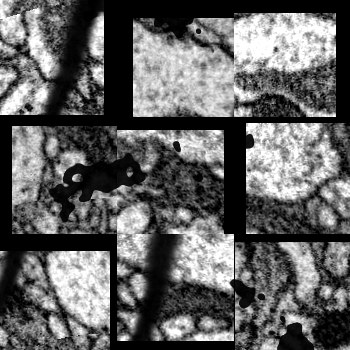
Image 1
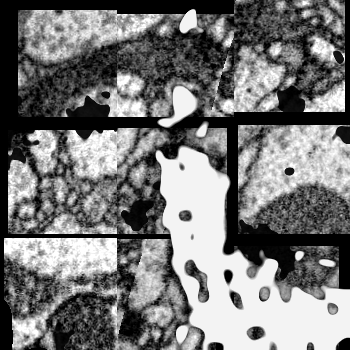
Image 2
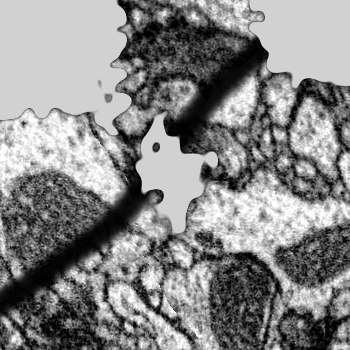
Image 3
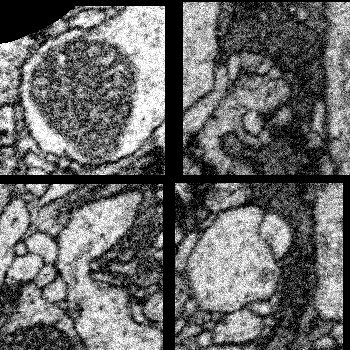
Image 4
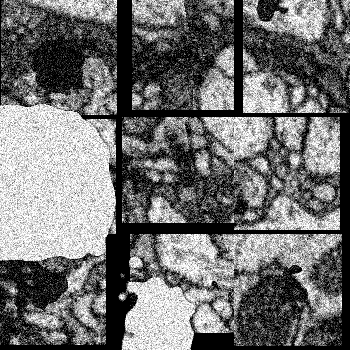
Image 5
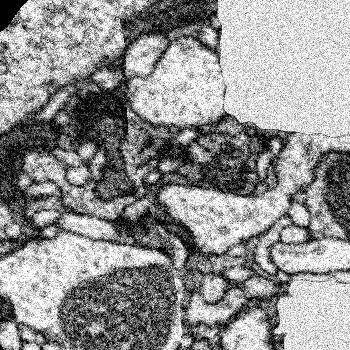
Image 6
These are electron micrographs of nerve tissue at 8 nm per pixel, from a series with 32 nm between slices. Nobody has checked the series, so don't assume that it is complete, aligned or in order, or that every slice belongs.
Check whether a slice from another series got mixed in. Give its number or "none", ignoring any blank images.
none

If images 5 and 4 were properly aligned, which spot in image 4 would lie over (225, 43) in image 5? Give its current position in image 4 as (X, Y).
(289, 218)

